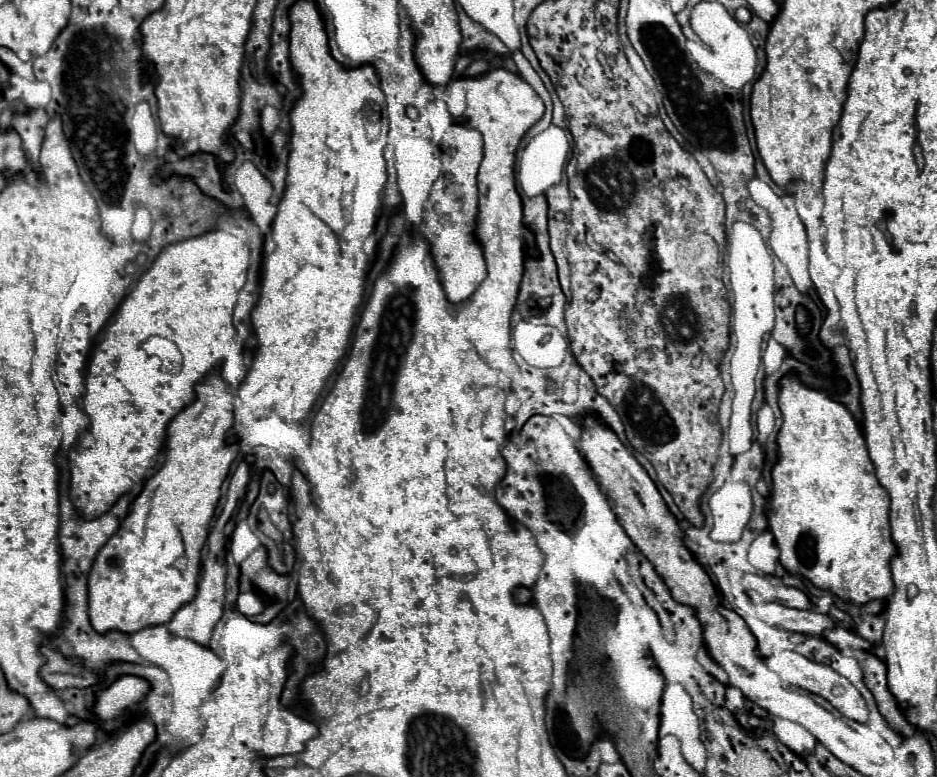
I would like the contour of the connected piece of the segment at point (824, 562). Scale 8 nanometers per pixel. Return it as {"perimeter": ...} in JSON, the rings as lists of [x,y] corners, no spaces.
{"perimeter":[[[795,375],[783,377],[781,393],[779,393],[779,407],[781,407],[781,413],[783,413],[783,427],[777,435],[779,463],[773,467],[773,491],[771,491],[771,499],[769,499],[769,509],[775,515],[769,515],[769,529],[773,531],[775,543],[781,551],[781,555],[779,555],[781,565],[791,573],[799,573],[799,575],[807,577],[815,587],[827,589],[827,591],[839,595],[841,599],[847,599],[847,601],[853,601],[853,603],[867,603],[867,601],[873,601],[873,599],[887,599],[893,593],[893,579],[891,579],[889,563],[891,563],[891,557],[897,553],[897,549],[891,541],[891,531],[889,531],[889,495],[875,477],[875,467],[871,465],[867,445],[865,445],[865,439],[861,435],[861,429],[859,429],[857,421],[853,419],[853,415],[841,403],[833,403],[831,399],[827,399],[827,395],[823,391],[807,389],[805,385],[799,383],[799,379]]]}

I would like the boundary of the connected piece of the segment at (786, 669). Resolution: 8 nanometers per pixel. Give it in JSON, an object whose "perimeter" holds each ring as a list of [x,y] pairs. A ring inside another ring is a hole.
{"perimeter":[[[783,651],[783,653],[777,653],[773,657],[767,657],[765,659],[767,667],[773,669],[783,681],[791,683],[791,685],[797,685],[797,687],[803,687],[815,695],[821,695],[823,699],[827,699],[837,711],[841,711],[845,717],[853,719],[853,721],[859,721],[859,723],[867,723],[869,721],[869,709],[867,709],[867,703],[863,701],[863,695],[839,673],[835,673],[829,665],[821,665],[817,661],[811,661],[799,653],[793,653],[793,651]]]}

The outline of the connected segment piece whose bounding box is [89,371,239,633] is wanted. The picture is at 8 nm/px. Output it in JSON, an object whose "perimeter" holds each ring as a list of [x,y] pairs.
{"perimeter":[[[213,371],[209,373],[203,381],[199,381],[195,385],[195,391],[197,391],[197,401],[193,401],[189,407],[185,407],[167,427],[167,439],[165,439],[165,461],[163,465],[157,469],[155,475],[151,475],[145,485],[143,485],[143,491],[135,497],[133,505],[131,505],[131,511],[129,515],[121,521],[117,533],[107,541],[107,545],[103,545],[103,549],[97,553],[95,557],[95,563],[91,567],[91,573],[89,573],[89,619],[91,619],[91,625],[95,627],[95,631],[99,633],[105,633],[109,629],[115,629],[115,631],[123,631],[123,633],[133,633],[133,631],[139,631],[143,627],[149,627],[149,625],[161,625],[161,623],[167,623],[175,611],[185,605],[187,601],[193,599],[195,591],[197,591],[197,577],[199,577],[199,561],[201,561],[201,549],[207,541],[207,531],[209,531],[209,523],[215,515],[215,509],[217,509],[217,503],[219,503],[219,497],[221,497],[221,483],[225,481],[225,477],[229,475],[231,471],[231,465],[233,461],[237,459],[239,455],[239,443],[233,441],[229,443],[229,437],[233,435],[233,399],[235,399],[235,391],[231,389],[231,385],[221,377],[219,371]]]}

